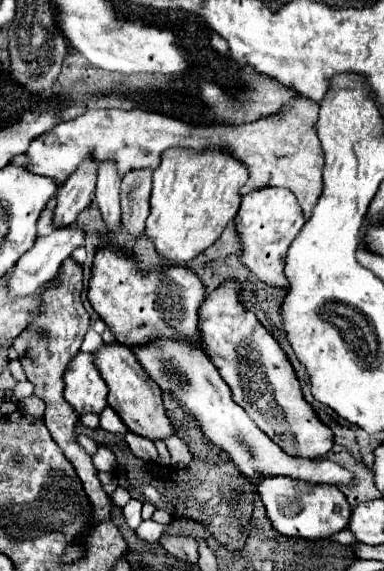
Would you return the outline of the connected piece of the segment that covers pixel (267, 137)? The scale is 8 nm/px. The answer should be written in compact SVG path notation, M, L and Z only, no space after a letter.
M295 95L291 105L281 107L277 113L261 117L253 123L245 123L245 125L225 125L225 127L193 127L189 123L183 123L179 119L173 119L169 115L161 115L155 111L145 111L145 109L131 109L131 111L123 111L123 109L91 109L85 115L59 123L55 125L49 133L43 133L41 137L35 137L27 149L29 155L29 171L37 173L37 175L45 175L45 177L53 177L59 183L63 183L77 167L79 163L87 157L93 155L97 161L103 159L115 159L119 165L119 173L123 175L125 171L137 169L137 167L157 167L157 161L161 157L161 153L173 145L185 145L185 147L193 147L193 149L205 149L205 147L227 147L237 159L241 159L247 169L249 169L249 178L246 184L240 189L241 195L248 194L263 187L285 187L289 189L301 209L305 219L311 217L321 193L323 193L323 167L325 167L325 159L323 159L323 149L321 143L317 139L317 131L315 131L315 123L317 123L317 103L313 103L309 97L305 95Z

